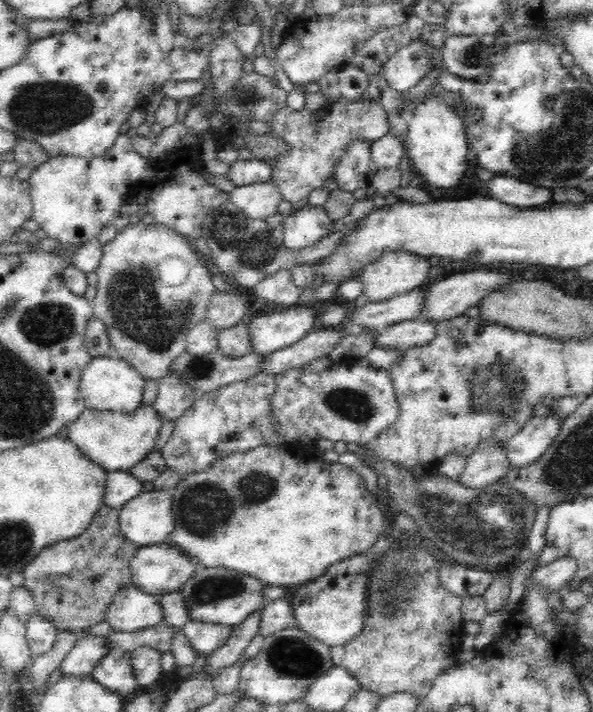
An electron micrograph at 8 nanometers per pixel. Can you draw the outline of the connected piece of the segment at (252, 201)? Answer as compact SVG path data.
M269 177L258 182L248 182L223 192L225 200L245 210L252 218L266 219L274 215L283 200L276 183Z

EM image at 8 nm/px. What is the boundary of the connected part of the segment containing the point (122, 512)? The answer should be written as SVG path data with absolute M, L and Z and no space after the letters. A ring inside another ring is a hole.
M141 491L116 508L116 521L118 533L125 541L140 547L161 544L172 530L168 492Z

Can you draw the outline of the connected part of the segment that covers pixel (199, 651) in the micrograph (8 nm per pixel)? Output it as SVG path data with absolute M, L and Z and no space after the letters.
M186 622L179 628L192 651L197 655L206 655L216 650L228 636L231 630L228 626L201 624L200 622Z

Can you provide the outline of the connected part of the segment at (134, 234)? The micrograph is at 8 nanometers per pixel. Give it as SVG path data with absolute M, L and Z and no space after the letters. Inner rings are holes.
M139 221L129 222L127 226L116 231L112 240L100 244L100 258L93 270L97 282L94 286L96 294L90 302L91 316L104 327L107 352L136 366L138 373L144 378L158 380L164 378L172 360L186 350L185 335L188 328L204 318L204 306L213 288L210 277L213 271L194 252L190 242L187 241L187 237L165 224L156 221L144 224ZM166 258L176 258L178 260L176 266L180 264L188 266L188 274L180 284L170 284L168 280L162 278L164 276L162 268L166 268L162 262Z

